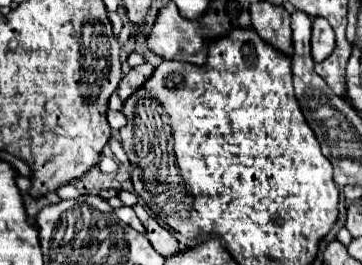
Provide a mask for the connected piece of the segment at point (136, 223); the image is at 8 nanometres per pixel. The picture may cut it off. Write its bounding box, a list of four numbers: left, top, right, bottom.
[115,206,145,234]

